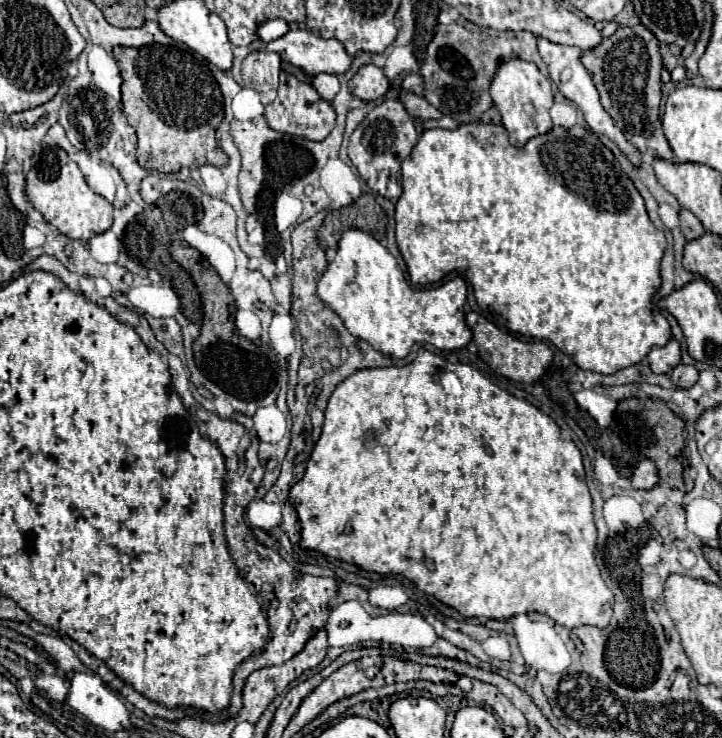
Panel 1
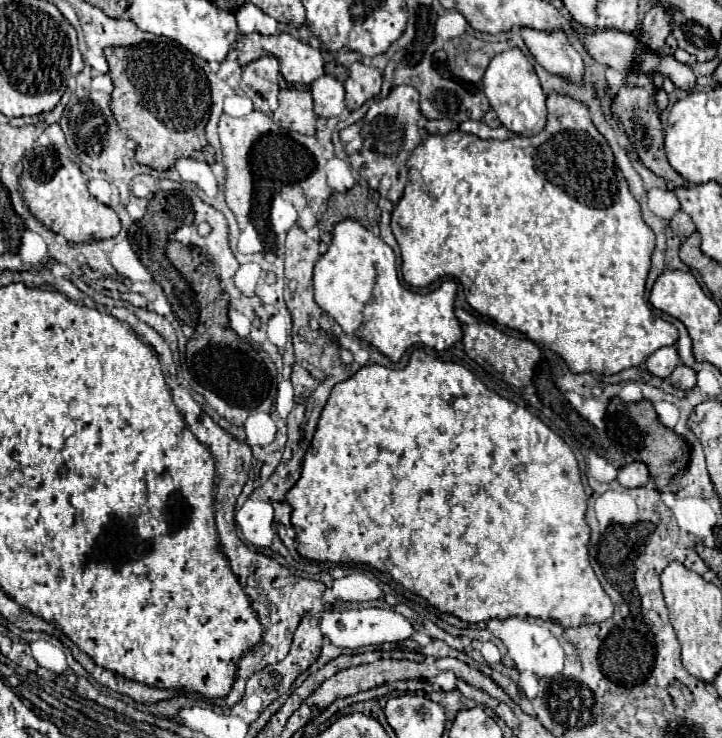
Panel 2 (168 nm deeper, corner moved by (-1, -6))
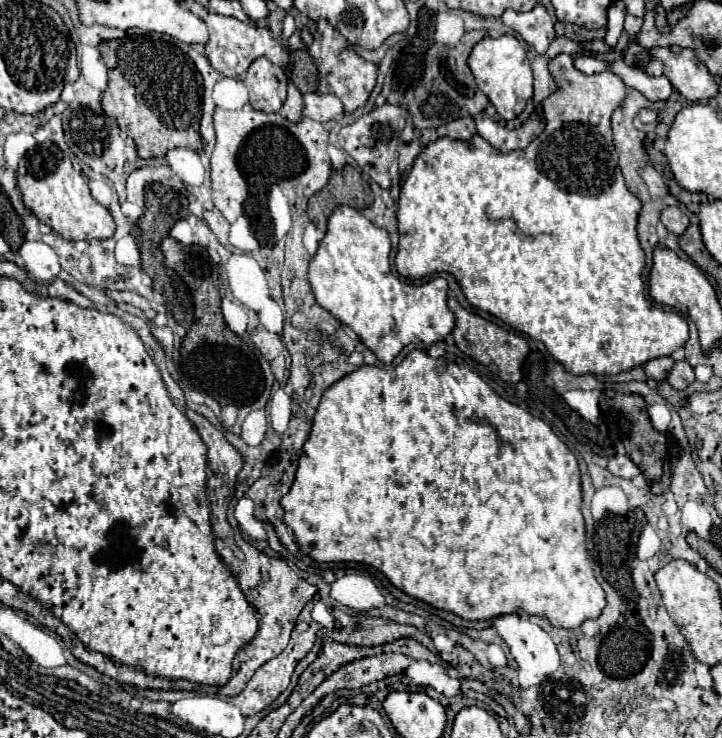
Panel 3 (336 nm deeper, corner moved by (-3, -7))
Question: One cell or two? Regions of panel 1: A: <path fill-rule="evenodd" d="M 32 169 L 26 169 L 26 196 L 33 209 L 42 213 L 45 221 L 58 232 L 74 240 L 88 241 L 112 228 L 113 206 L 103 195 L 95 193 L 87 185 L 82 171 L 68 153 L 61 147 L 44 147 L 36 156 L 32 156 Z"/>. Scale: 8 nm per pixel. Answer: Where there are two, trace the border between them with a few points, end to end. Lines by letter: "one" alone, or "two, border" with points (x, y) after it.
A: one

